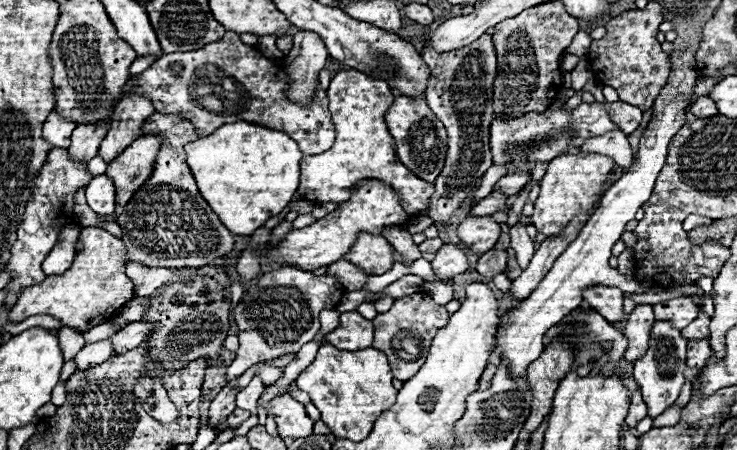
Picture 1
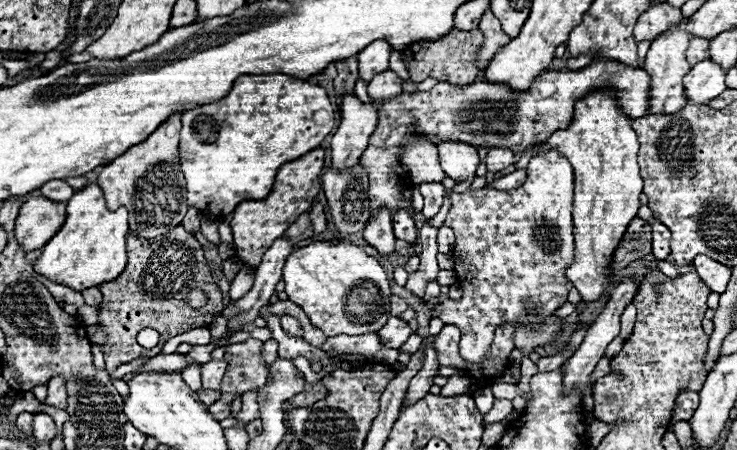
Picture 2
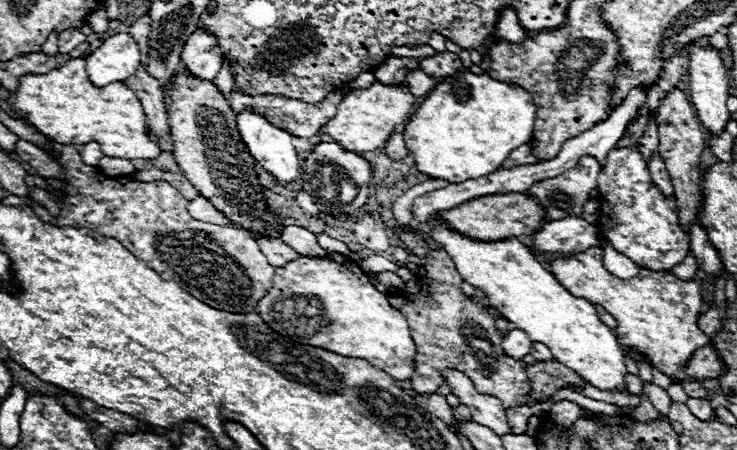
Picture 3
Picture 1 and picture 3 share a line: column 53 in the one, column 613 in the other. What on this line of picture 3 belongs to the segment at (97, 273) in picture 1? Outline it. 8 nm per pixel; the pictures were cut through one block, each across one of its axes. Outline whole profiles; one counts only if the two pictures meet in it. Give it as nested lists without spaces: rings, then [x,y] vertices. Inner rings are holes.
[[[602,246],[588,248],[586,252],[574,254],[572,258],[552,260],[550,270],[560,280],[560,284],[564,284],[564,288],[576,292],[576,296],[592,300],[592,304],[602,306],[618,320],[616,336],[624,346],[638,348],[660,372],[678,378],[690,398],[706,398],[702,384],[684,376],[684,362],[692,358],[692,352],[696,352],[696,348],[702,348],[710,342],[710,338],[696,326],[702,300],[698,284],[694,280],[682,282],[674,274],[652,272],[648,268],[642,268],[640,274],[630,280],[616,278],[610,272],[604,272]],[[670,286],[674,288],[672,296],[668,296]]]

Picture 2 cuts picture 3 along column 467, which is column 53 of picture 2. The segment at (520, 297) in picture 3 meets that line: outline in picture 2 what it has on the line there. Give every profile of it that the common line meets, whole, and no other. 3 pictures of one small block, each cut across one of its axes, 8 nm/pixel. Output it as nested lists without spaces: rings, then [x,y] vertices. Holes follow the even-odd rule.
[[[88,182],[86,188],[74,192],[74,196],[66,202],[66,222],[42,248],[42,256],[34,262],[34,268],[48,280],[82,292],[122,274],[128,264],[126,234],[128,210],[120,206],[118,210],[110,212],[104,204],[100,186],[96,182]]]

